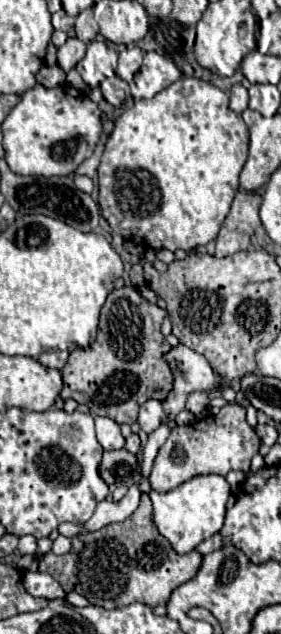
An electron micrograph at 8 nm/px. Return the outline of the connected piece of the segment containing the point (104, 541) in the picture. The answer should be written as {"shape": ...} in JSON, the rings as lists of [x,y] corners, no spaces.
{"shape":[[[142,494],[138,510],[128,520],[108,524],[86,536],[74,536],[72,550],[68,554],[46,554],[38,564],[38,570],[54,576],[66,592],[74,590],[88,598],[90,604],[112,610],[132,602],[140,602],[150,608],[166,604],[174,588],[196,576],[200,564],[202,556],[196,550],[184,556],[172,552],[172,546],[156,532],[152,522],[150,496]]]}

